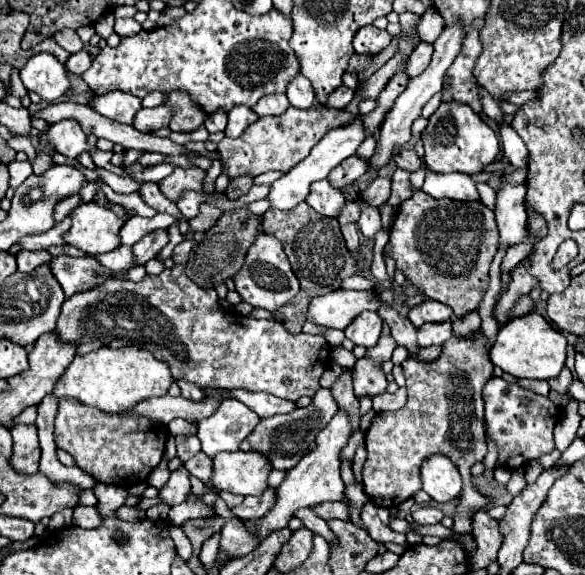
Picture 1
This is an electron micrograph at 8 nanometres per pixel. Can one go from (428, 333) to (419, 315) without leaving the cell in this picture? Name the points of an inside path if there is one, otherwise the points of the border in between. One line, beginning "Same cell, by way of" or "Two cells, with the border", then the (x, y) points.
Two cells, with the border (418, 329), (421, 326), (423, 326), (423, 324), (426, 323), (442, 324), (450, 321)

